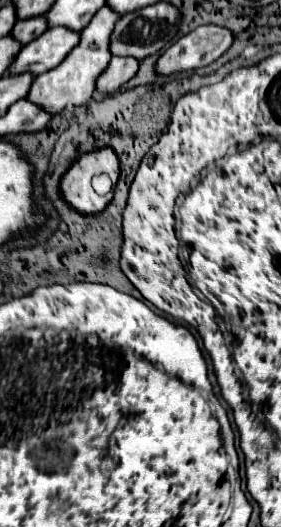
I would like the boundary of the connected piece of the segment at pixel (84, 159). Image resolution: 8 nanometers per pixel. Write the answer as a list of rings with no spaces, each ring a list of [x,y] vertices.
[[[99,148],[87,154],[81,154],[71,168],[67,170],[67,174],[61,178],[61,192],[63,198],[81,214],[95,214],[101,212],[113,198],[113,192],[99,196],[93,186],[91,186],[91,178],[95,174],[109,174],[111,180],[117,184],[119,180],[119,156],[113,148]]]

